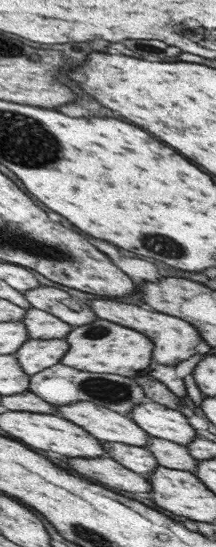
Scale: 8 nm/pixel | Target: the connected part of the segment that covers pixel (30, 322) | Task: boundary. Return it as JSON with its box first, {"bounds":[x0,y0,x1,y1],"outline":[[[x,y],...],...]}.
{"bounds":[22,306,71,339],"outline":[[[29,306],[22,322],[33,339],[63,339],[71,331],[71,325],[43,310]]]}

